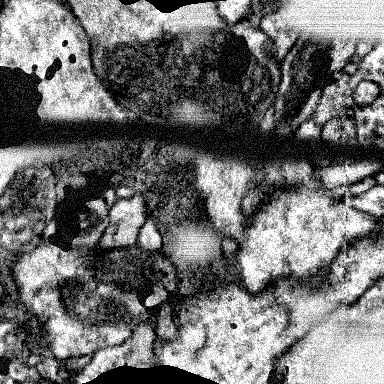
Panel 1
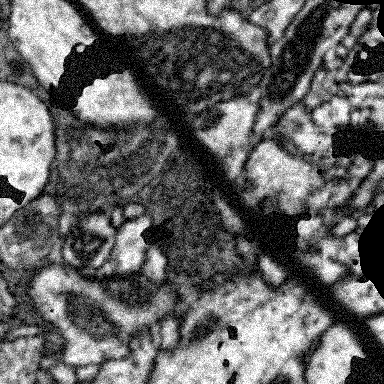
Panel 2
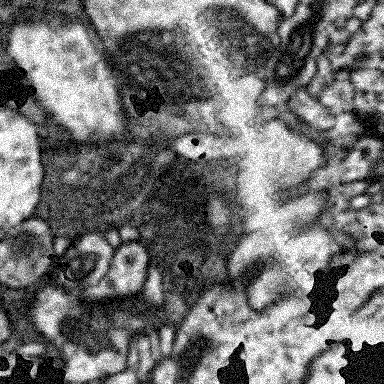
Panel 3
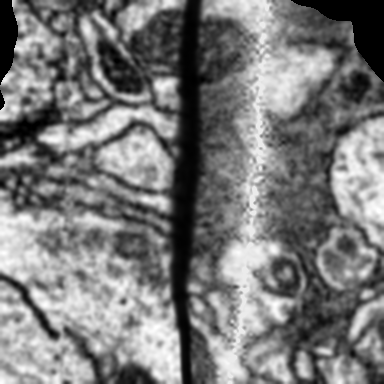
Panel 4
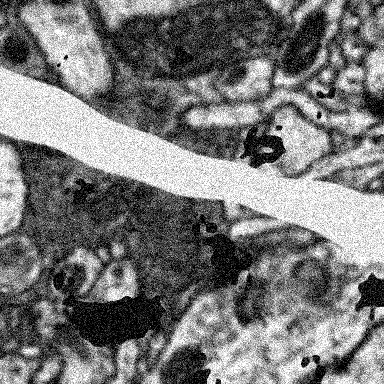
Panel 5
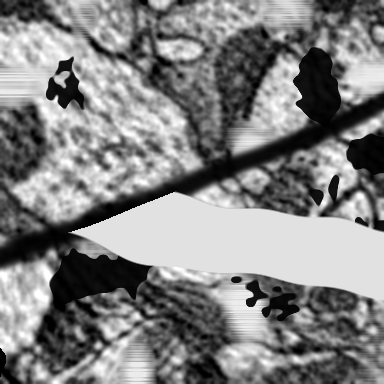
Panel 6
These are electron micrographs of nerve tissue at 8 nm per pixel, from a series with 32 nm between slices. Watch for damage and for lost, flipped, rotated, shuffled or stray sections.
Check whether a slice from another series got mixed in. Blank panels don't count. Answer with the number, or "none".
6

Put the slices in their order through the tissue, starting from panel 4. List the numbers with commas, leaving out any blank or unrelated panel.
4, 5, 3, 2, 1

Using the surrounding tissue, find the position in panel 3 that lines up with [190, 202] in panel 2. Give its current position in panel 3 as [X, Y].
[180, 225]

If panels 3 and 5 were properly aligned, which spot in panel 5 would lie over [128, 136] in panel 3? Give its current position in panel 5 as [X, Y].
[129, 110]

